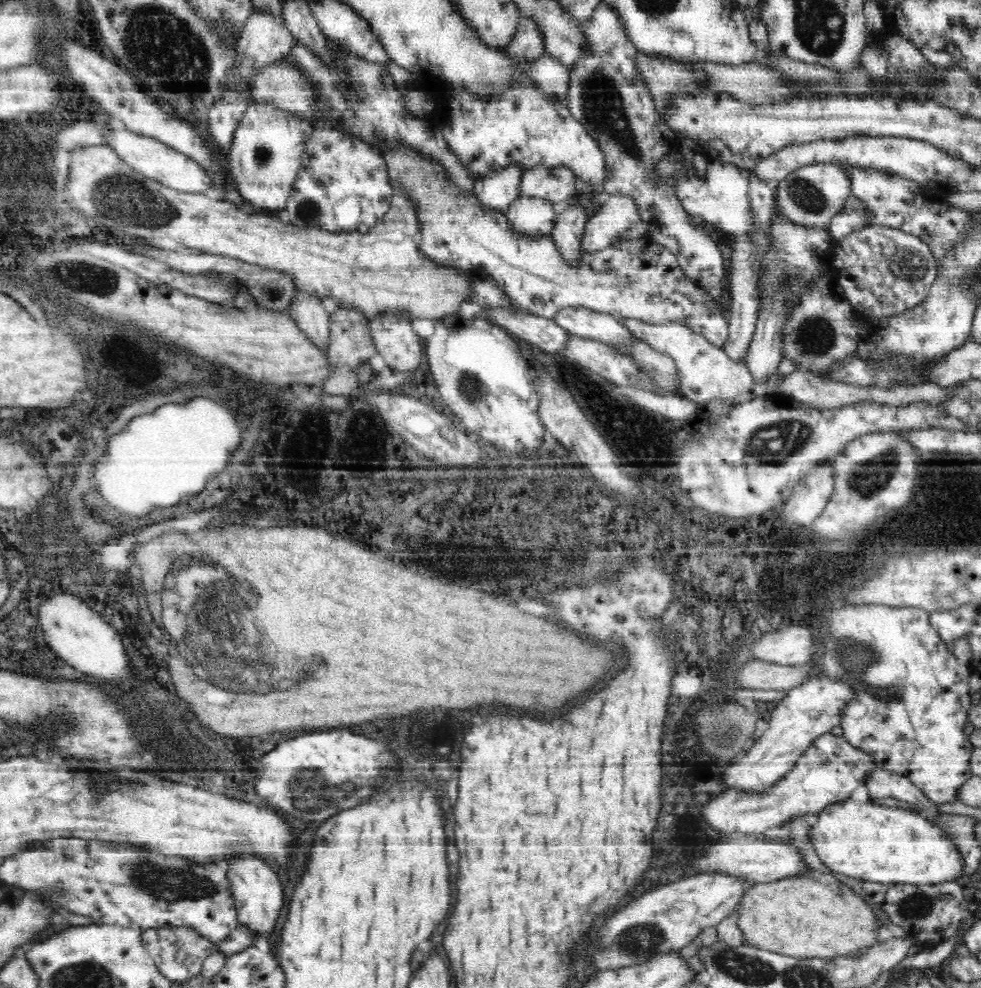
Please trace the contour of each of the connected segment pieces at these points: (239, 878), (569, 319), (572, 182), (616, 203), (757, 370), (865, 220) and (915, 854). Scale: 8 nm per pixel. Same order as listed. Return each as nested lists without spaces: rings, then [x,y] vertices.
[[[257,855],[242,856],[242,858],[230,858],[224,864],[228,871],[230,892],[232,893],[237,919],[242,927],[250,930],[256,940],[258,936],[272,936],[276,928],[276,920],[280,916],[280,910],[284,906],[284,890],[274,871]]]
[[[566,307],[553,318],[568,334],[614,344],[632,344],[636,338],[622,324],[622,317],[586,307]]]
[[[528,168],[519,182],[519,197],[557,204],[575,194],[576,182],[582,184],[569,168]]]
[[[613,193],[598,212],[594,212],[593,216],[587,218],[581,248],[583,248],[583,252],[599,252],[612,245],[616,237],[640,238],[646,234],[647,226],[639,218],[634,201],[620,193]]]
[[[758,316],[745,359],[755,382],[766,382],[774,376],[784,360],[783,352],[778,352],[778,336],[774,336],[774,328],[778,328],[778,320],[774,320],[774,316]]]
[[[853,196],[848,197],[842,210],[836,216],[833,216],[828,230],[829,234],[834,240],[842,240],[848,234],[874,223],[874,220],[869,218],[871,213],[873,212],[870,211],[869,206],[864,201]]]
[[[844,800],[824,808],[821,814],[811,822],[809,840],[815,848],[818,858],[832,870],[862,881],[882,884],[943,884],[958,880],[962,876],[962,855],[946,831],[932,821],[928,821],[918,812],[901,807],[886,807],[872,802],[865,803]]]

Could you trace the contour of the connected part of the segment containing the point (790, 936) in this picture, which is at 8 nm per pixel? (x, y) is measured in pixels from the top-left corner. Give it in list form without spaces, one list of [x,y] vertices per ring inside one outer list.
[[[813,869],[796,878],[770,883],[752,883],[749,891],[742,896],[741,904],[738,904],[732,913],[738,914],[737,923],[746,944],[798,959],[832,960],[836,956],[857,956],[882,942],[882,938],[878,938],[878,930],[882,926],[880,922],[876,922],[872,906],[860,893],[838,881],[835,875],[820,873]]]

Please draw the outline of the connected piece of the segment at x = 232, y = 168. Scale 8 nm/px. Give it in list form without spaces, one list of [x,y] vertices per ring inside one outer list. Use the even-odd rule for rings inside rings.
[[[270,101],[254,102],[234,132],[230,154],[226,160],[228,187],[254,205],[254,211],[280,214],[287,208],[292,186],[302,164],[306,141],[313,133],[314,126],[294,112],[278,107]]]

